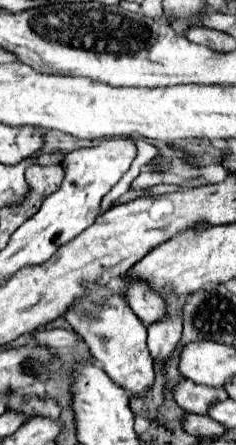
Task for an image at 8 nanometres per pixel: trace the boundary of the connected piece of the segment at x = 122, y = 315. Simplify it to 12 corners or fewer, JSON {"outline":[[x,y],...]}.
{"outline":[[91,284],[65,320],[131,396],[155,370],[145,324],[121,296]]}

